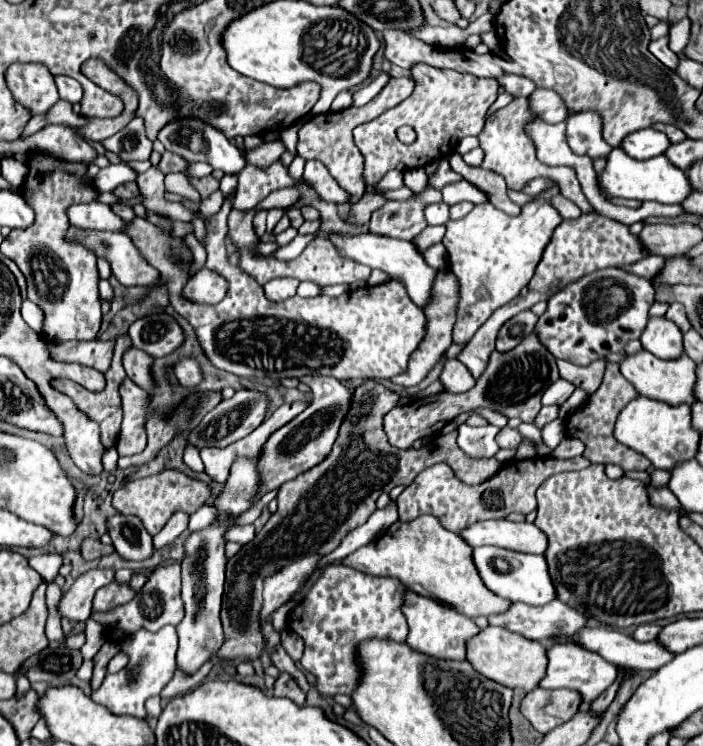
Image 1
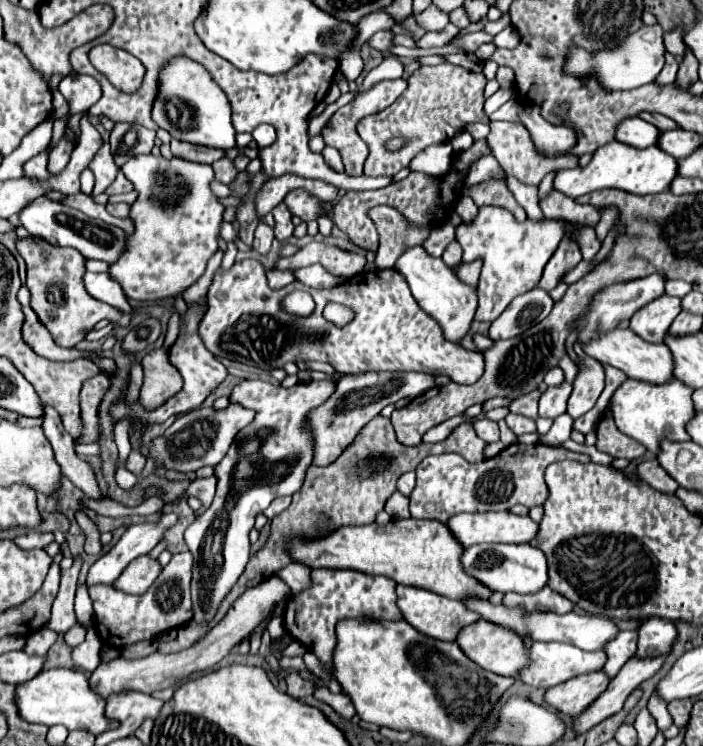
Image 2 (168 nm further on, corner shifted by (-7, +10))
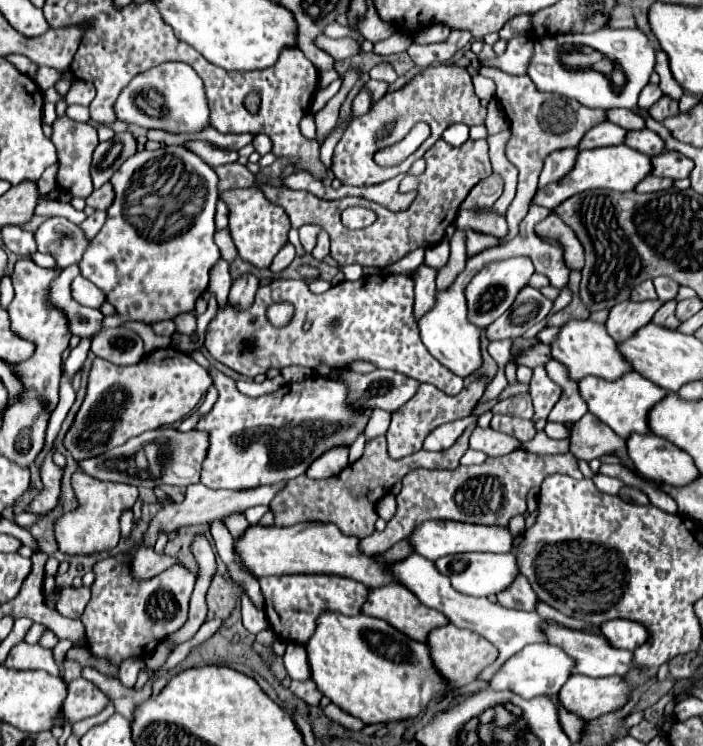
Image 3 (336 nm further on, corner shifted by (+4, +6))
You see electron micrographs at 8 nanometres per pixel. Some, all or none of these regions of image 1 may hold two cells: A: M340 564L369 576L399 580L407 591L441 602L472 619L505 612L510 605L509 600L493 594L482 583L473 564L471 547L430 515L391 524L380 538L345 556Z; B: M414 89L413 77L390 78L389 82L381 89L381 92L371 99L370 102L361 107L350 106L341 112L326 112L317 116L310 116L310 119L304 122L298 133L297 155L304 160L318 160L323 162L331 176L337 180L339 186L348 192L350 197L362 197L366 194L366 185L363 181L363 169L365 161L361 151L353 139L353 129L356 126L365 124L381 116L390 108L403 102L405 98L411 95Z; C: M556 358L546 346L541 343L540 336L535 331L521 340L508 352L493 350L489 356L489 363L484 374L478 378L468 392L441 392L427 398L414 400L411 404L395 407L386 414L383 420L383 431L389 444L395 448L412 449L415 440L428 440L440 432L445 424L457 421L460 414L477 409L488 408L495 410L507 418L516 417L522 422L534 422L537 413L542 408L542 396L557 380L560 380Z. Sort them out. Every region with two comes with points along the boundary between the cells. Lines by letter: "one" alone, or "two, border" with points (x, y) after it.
A: one
B: one
C: one

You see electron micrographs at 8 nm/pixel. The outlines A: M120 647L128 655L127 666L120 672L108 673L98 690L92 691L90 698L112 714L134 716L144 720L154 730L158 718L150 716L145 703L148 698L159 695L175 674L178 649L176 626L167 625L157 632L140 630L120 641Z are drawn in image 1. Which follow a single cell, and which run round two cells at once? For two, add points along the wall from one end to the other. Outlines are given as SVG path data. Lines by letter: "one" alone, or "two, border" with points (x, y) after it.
A: one

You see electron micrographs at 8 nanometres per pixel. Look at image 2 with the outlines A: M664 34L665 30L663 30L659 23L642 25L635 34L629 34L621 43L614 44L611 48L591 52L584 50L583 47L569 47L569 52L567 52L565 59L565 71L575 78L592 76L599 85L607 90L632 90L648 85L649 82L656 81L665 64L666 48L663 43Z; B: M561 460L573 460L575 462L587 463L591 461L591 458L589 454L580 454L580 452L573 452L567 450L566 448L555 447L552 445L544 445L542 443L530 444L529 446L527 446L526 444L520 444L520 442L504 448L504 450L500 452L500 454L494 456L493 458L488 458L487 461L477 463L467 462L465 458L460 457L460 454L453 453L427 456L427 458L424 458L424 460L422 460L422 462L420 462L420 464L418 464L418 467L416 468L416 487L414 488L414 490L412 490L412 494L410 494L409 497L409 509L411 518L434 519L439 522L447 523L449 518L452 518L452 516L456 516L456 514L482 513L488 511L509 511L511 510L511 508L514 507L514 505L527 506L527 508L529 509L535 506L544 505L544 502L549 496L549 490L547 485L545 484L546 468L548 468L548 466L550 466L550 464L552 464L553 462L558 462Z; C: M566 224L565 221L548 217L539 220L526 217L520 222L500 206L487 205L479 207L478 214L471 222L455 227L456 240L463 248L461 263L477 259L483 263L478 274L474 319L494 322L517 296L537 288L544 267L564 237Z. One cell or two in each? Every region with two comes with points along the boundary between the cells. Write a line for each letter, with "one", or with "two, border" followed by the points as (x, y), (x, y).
A: one
B: one
C: one

